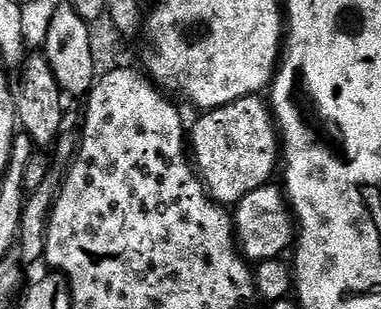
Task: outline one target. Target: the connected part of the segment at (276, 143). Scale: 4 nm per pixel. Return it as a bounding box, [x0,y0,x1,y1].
[189,95,281,207]

